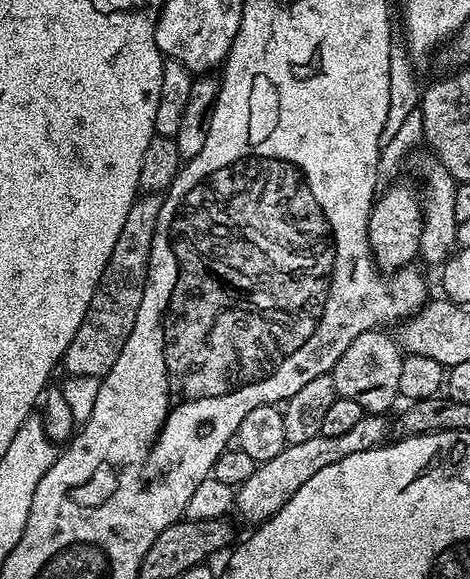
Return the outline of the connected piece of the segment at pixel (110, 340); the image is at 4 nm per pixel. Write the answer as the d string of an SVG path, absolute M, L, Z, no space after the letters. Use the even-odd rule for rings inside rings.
M147 192L136 197L129 208L129 216L125 216L121 236L117 236L117 244L113 244L109 264L105 264L105 272L101 272L101 280L93 292L93 300L89 300L85 320L81 320L77 336L63 353L61 366L68 370L66 373L70 377L89 376L102 379L109 372L109 368L117 364L117 356L121 356L121 348L125 340L129 340L133 324L137 324L137 308L141 308L141 300L147 287L147 265L151 259L153 236L157 232L157 220L161 216L163 199L162 193Z

